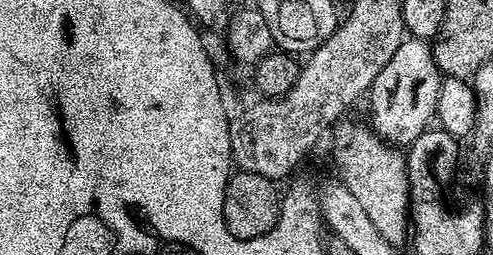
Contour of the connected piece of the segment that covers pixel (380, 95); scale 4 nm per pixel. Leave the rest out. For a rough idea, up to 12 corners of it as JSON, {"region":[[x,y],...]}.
{"region":[[406,38],[367,93],[370,127],[407,146],[429,131],[442,74]]}

